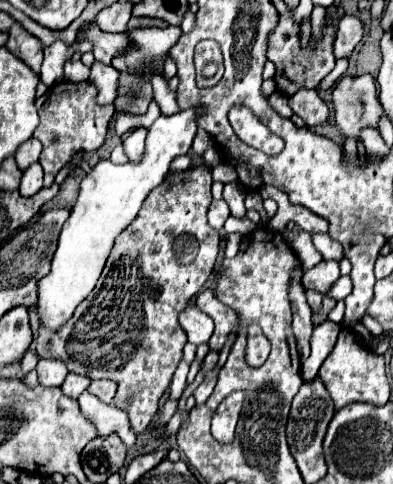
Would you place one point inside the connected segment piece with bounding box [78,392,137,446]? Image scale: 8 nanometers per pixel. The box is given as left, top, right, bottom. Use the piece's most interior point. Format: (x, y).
(107, 418)

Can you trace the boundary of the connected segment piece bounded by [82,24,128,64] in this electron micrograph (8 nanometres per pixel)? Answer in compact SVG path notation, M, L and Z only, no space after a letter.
M96 24L84 28L82 38L94 44L92 54L98 62L104 62L104 64L110 64L112 56L116 56L116 52L120 52L120 48L124 48L124 44L128 44L128 38L124 34L104 32Z

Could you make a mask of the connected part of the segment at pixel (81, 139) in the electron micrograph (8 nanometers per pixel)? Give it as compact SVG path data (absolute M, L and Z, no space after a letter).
M60 82L46 90L44 96L36 98L40 124L34 132L34 138L38 138L44 144L44 150L40 154L40 164L44 168L44 186L52 186L56 174L60 168L72 158L74 152L84 150L98 150L108 134L108 124L114 116L114 106L100 106L96 104L96 86L90 82Z

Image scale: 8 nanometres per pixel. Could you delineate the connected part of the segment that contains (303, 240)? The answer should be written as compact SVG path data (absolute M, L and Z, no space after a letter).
M286 230L284 236L292 242L294 252L298 254L298 258L300 258L302 264L304 264L304 270L314 268L316 264L323 260L322 254L320 254L314 244L312 244L308 232L288 232L288 230Z

